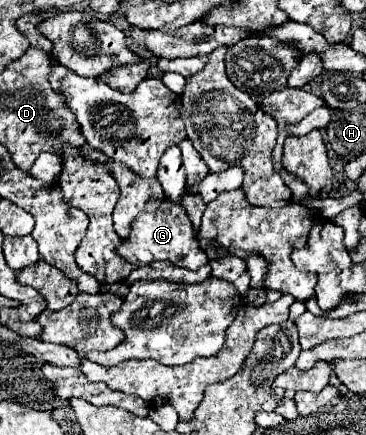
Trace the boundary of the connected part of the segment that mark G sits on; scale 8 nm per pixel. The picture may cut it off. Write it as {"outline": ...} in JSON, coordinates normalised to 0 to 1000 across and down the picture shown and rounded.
{"outline":[[[448,462],[448,471],[437,471],[426,485],[383,490],[383,499],[372,499],[355,517],[355,540],[317,568],[317,582],[372,614],[410,609],[421,600],[464,600],[486,614],[530,623],[568,605],[563,582],[541,568],[536,531],[514,503],[514,490],[497,471],[470,462]]]}

